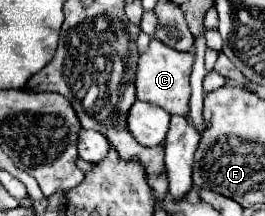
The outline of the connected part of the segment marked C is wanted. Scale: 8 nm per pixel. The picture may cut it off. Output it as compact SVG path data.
M152 37L148 49L140 53L138 59L138 73L136 73L136 99L154 103L168 113L186 115L188 113L188 99L190 99L190 71L192 71L194 57L192 53L182 53L162 45L156 37Z

